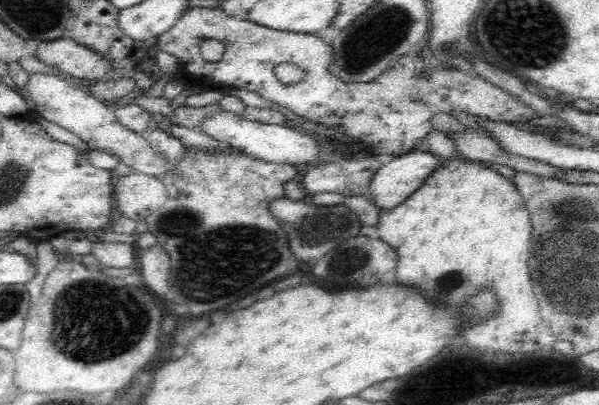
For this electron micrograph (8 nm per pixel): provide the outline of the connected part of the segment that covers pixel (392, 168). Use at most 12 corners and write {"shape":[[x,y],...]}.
{"shape":[[421,147],[373,175],[369,198],[393,209],[415,193],[441,157]]}

